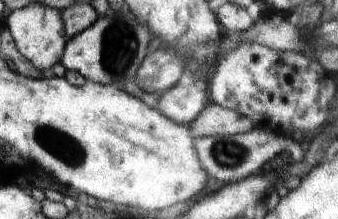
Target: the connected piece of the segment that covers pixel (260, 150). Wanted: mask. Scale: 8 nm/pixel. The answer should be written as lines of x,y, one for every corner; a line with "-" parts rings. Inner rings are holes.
256,127
241,135
209,135
209,137
194,137
193,147
197,151
197,159
205,173
216,185
231,184
254,176
261,168
277,155
288,153
292,162
301,162
303,151
291,137
276,132
273,128

